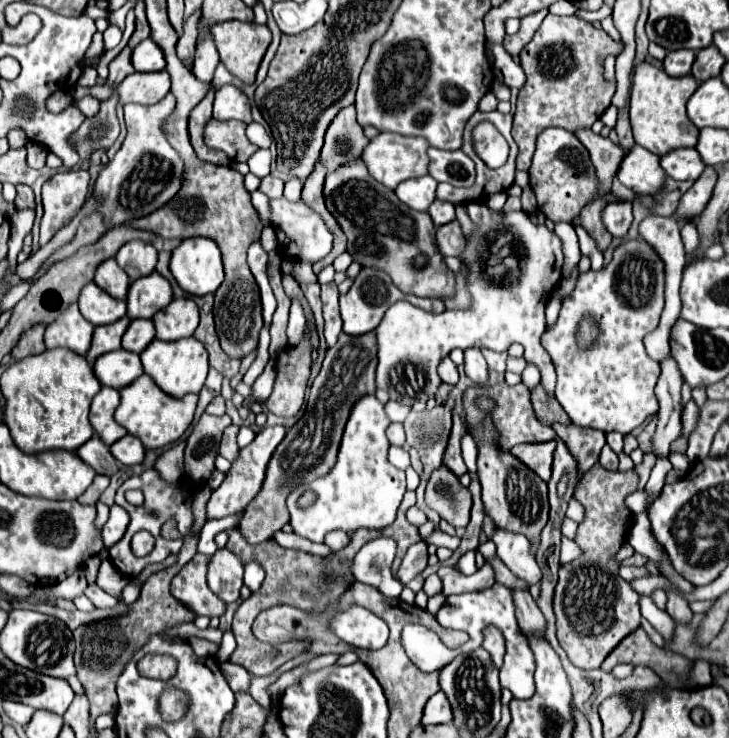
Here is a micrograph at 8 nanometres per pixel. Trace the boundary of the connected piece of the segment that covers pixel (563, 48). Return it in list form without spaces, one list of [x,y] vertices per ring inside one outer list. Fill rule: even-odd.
[[[547,15],[543,19],[533,39],[521,51],[521,67],[527,75],[527,83],[519,91],[513,115],[513,139],[519,147],[517,169],[527,171],[531,167],[535,139],[543,129],[563,127],[575,131],[591,127],[603,115],[615,95],[615,83],[603,77],[603,59],[607,55],[617,57],[623,45],[623,41],[613,41],[603,29],[595,29],[577,17]]]

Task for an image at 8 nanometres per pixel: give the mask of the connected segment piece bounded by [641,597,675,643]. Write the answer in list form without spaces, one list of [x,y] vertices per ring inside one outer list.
[[[641,597],[641,613],[643,617],[663,635],[663,639],[667,643],[673,641],[673,635],[675,635],[675,621],[665,613],[661,611],[651,597]]]

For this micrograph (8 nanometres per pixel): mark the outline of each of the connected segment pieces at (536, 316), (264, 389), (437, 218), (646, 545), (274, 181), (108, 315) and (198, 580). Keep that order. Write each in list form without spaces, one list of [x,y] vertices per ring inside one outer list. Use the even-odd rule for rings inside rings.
[[[469,203],[467,215],[479,229],[467,239],[467,249],[461,255],[467,271],[467,288],[473,295],[473,305],[467,311],[445,311],[441,315],[427,313],[409,301],[397,301],[387,309],[383,321],[375,329],[377,335],[377,387],[387,389],[391,401],[399,401],[403,405],[413,405],[415,401],[427,401],[433,397],[441,385],[441,377],[437,375],[439,363],[451,353],[451,349],[467,349],[467,347],[487,347],[493,351],[507,351],[509,345],[521,343],[527,353],[527,361],[537,365],[541,371],[541,385],[549,397],[555,397],[555,371],[549,365],[549,353],[541,345],[541,335],[545,331],[545,307],[543,303],[549,299],[555,285],[561,281],[561,265],[563,251],[559,237],[549,231],[545,225],[533,225],[529,215],[523,211],[511,213],[493,213],[485,203]]]
[[[269,359],[265,371],[263,371],[263,373],[257,377],[257,381],[253,383],[253,395],[251,395],[249,399],[245,399],[245,405],[249,407],[249,405],[255,403],[255,401],[265,401],[265,399],[271,395],[275,377],[277,377],[277,371],[275,371],[275,359]]]
[[[435,199],[431,205],[429,205],[429,211],[427,211],[435,223],[435,227],[441,227],[445,223],[451,223],[455,219],[455,205],[449,203],[449,201],[439,201]]]
[[[637,517],[635,525],[629,533],[627,543],[631,543],[635,547],[635,551],[639,551],[641,555],[649,557],[649,561],[655,565],[655,569],[659,571],[659,563],[661,563],[661,549],[657,545],[657,541],[653,541],[653,535],[649,531],[649,523],[645,517]]]
[[[267,175],[261,179],[259,191],[263,191],[269,199],[279,199],[279,197],[283,197],[283,181],[279,177]]]
[[[95,283],[81,289],[79,309],[87,321],[93,325],[109,325],[127,313],[127,305],[121,299],[113,299],[109,293],[101,291]]]
[[[195,555],[175,577],[171,583],[171,593],[175,599],[185,603],[197,615],[205,617],[221,617],[225,613],[225,603],[209,591],[207,585],[207,555]]]

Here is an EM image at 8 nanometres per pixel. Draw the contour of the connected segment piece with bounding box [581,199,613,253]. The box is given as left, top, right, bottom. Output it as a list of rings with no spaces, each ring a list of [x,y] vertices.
[[[603,199],[591,201],[583,211],[581,211],[581,227],[595,239],[597,249],[603,253],[609,245],[611,245],[611,235],[607,233],[607,229],[601,223],[601,211],[607,203]]]

